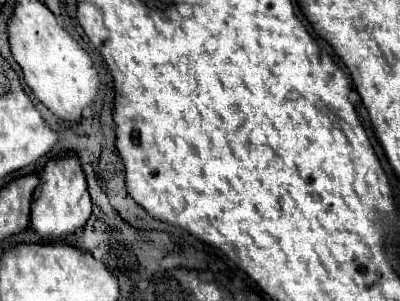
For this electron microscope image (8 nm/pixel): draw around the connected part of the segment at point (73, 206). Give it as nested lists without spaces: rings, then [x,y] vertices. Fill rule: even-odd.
[[[65,156],[59,160],[49,160],[43,168],[41,184],[35,190],[31,204],[31,228],[41,240],[53,242],[77,234],[91,216],[91,198],[87,192],[85,174],[75,156]]]

